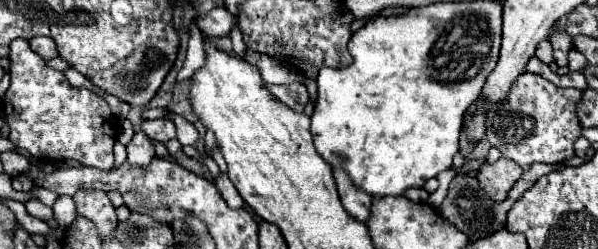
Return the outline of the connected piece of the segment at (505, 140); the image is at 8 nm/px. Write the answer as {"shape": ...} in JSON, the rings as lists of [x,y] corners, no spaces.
{"shape":[[[522,73],[514,81],[510,95],[490,111],[486,139],[520,167],[570,159],[574,157],[572,145],[582,135],[582,127],[576,119],[576,103],[580,99],[582,91],[578,89],[560,89],[540,75]]]}

